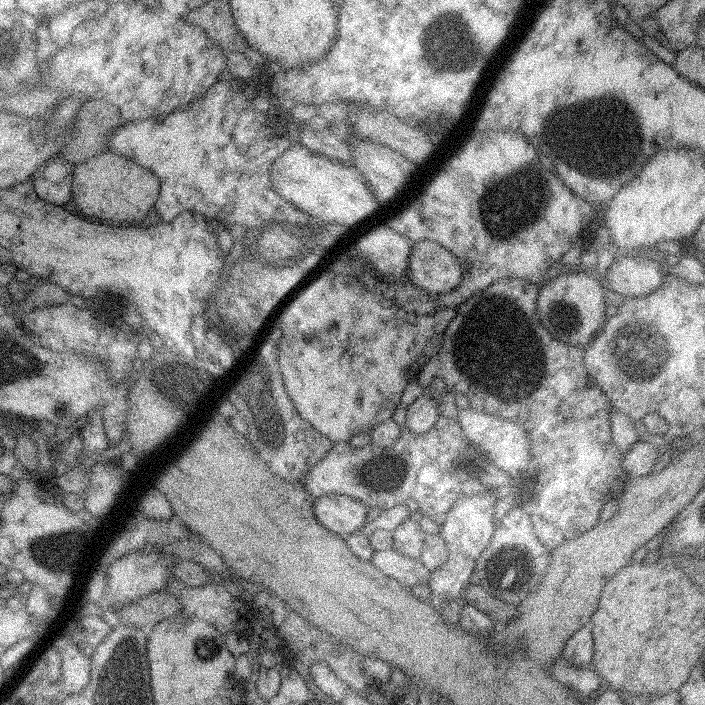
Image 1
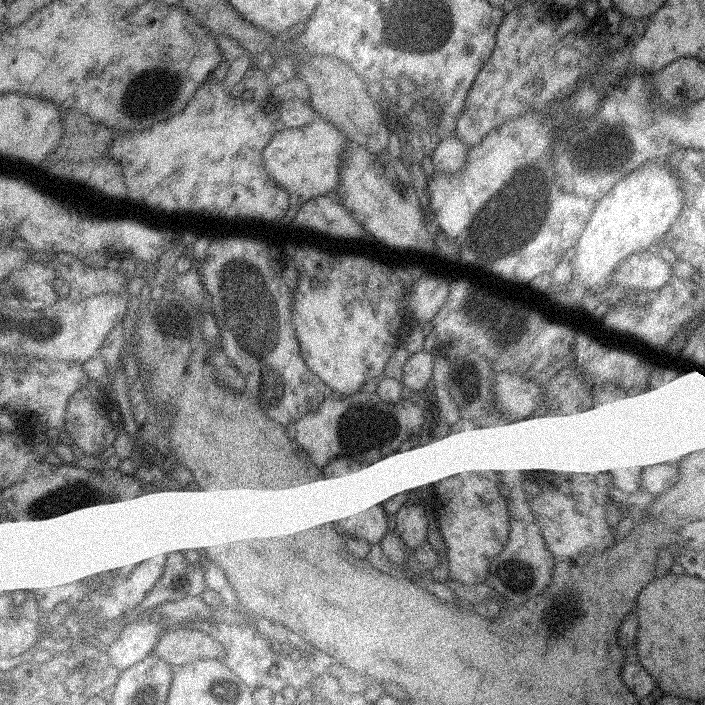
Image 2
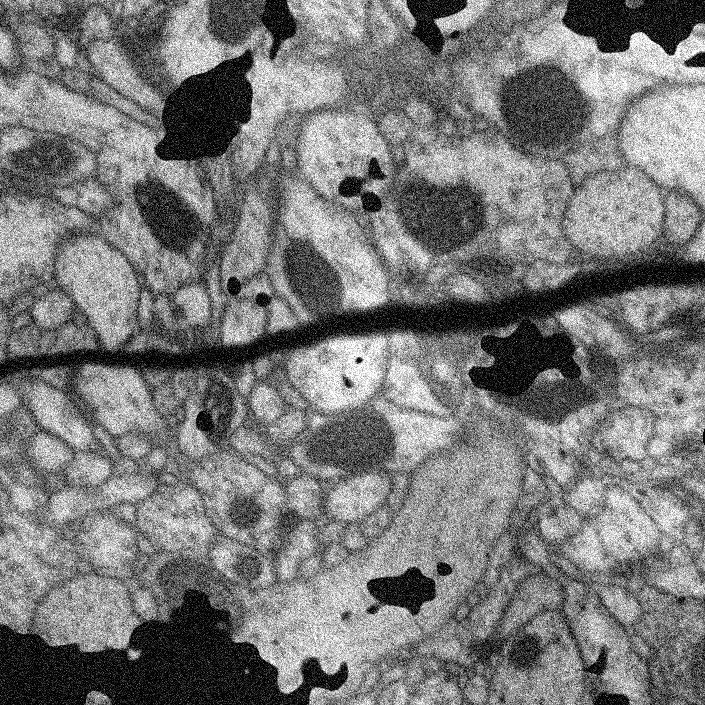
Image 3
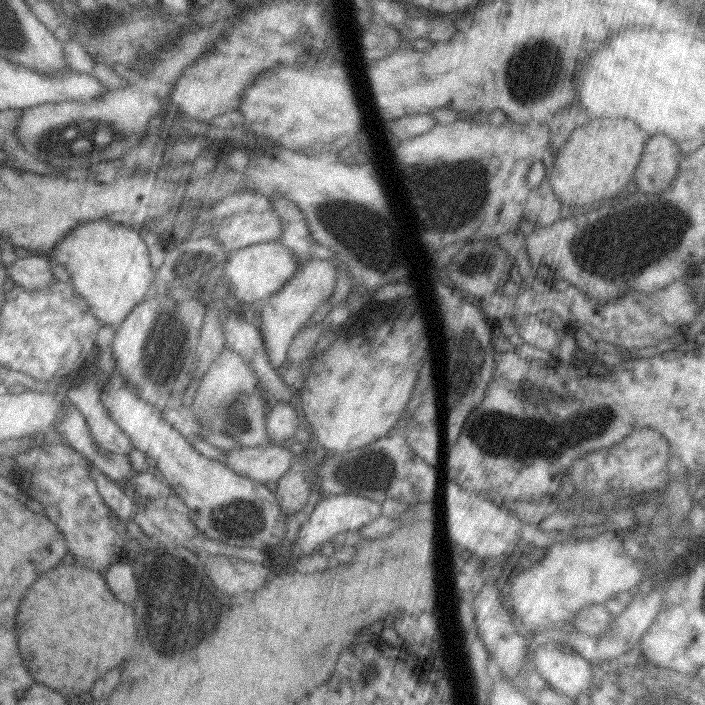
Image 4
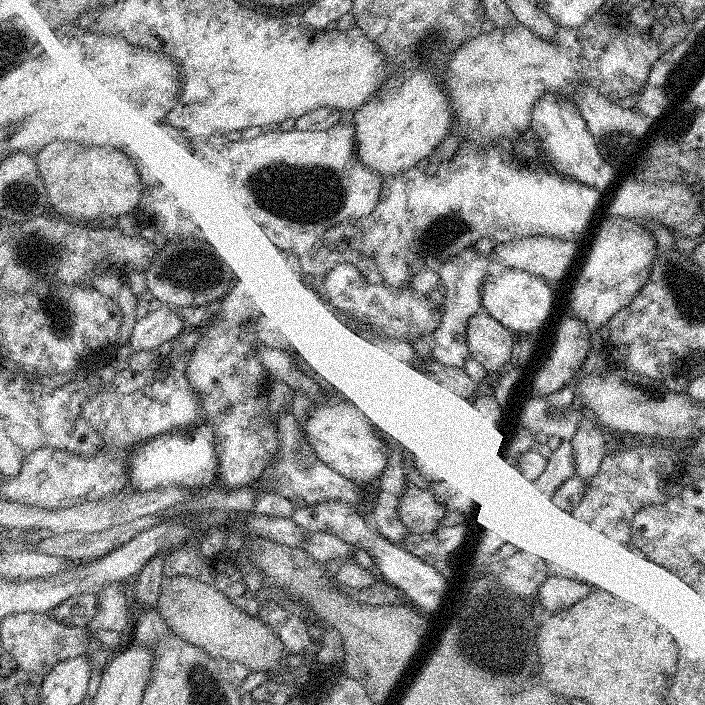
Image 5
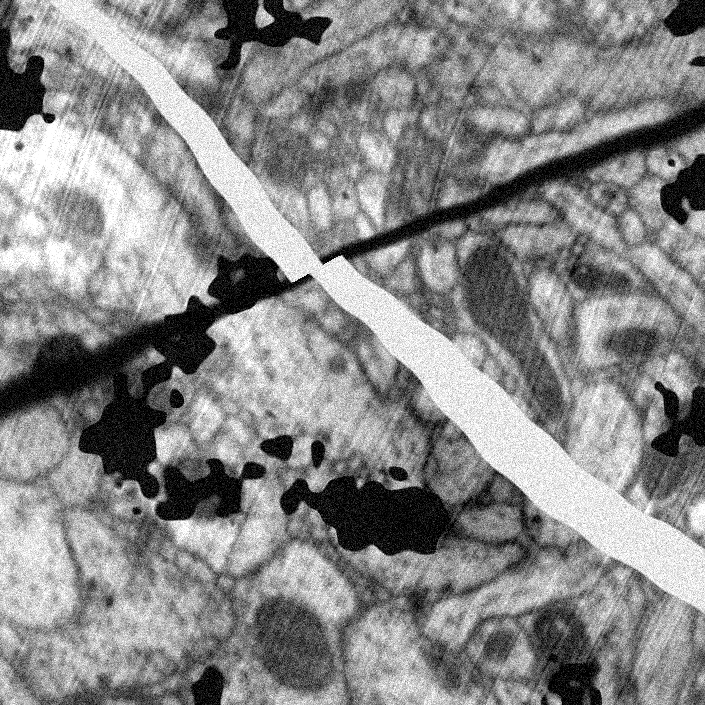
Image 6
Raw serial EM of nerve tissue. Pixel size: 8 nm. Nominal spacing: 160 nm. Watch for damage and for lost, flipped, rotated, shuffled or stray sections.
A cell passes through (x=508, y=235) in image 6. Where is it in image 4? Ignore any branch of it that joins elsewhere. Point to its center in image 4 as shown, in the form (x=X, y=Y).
(x=264, y=465)

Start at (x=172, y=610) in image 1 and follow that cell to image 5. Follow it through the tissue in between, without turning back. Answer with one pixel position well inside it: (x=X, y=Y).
(x=204, y=617)

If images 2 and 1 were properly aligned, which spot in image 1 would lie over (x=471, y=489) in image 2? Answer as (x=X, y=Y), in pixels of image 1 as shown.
(x=469, y=495)

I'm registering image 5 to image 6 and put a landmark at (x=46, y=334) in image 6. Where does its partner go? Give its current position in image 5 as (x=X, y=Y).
(x=38, y=351)

